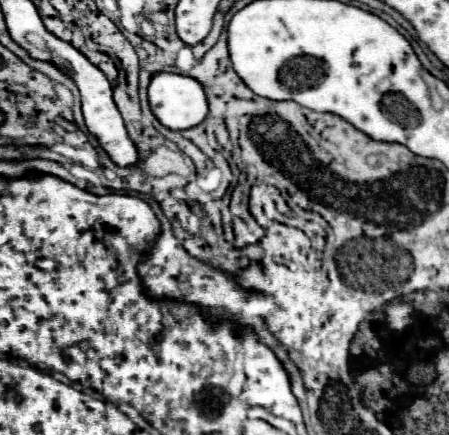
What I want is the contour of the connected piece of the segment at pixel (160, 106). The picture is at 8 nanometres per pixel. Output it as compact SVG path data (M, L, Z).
M170 72L154 74L150 80L150 86L148 86L148 98L150 98L150 108L152 108L154 116L170 130L194 128L208 114L208 98L204 94L204 88L200 86L200 82L196 82L190 76L170 74Z

